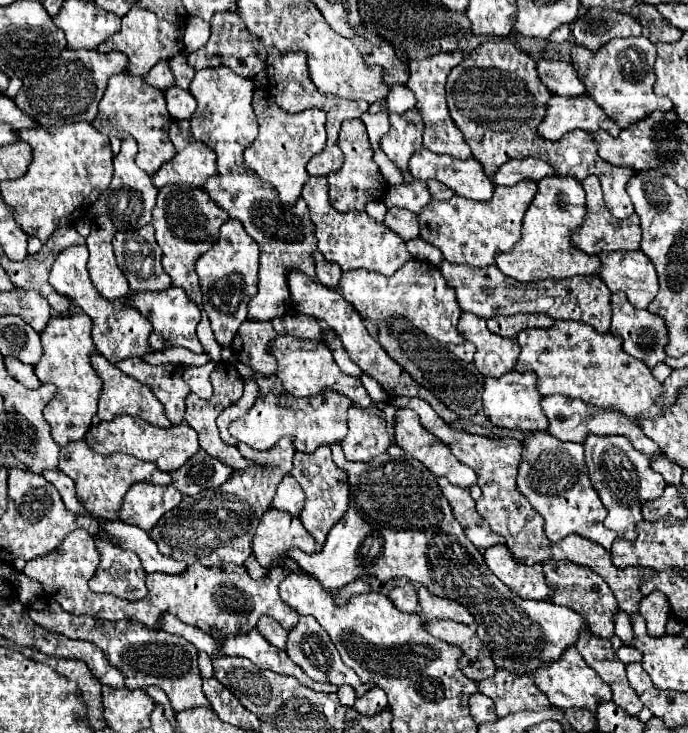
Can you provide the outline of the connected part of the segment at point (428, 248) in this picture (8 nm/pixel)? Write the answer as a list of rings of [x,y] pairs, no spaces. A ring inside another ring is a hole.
[[[417,236],[417,238],[413,238],[413,240],[407,240],[405,246],[407,246],[407,250],[411,252],[413,258],[425,260],[425,262],[429,262],[429,264],[433,264],[433,266],[441,266],[441,262],[445,260],[443,254],[437,252],[437,248],[435,248],[433,244],[429,244],[427,240],[423,240],[421,236]]]

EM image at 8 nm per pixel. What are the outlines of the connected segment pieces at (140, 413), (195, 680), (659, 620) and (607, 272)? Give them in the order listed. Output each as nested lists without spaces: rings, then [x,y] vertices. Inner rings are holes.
[[[93,354],[93,360],[91,360],[95,372],[101,376],[103,380],[103,390],[101,390],[101,396],[99,396],[99,412],[97,416],[101,420],[111,420],[113,416],[119,416],[119,414],[131,414],[135,418],[143,418],[155,426],[163,426],[163,428],[171,428],[171,420],[167,418],[165,414],[165,408],[163,404],[157,402],[153,390],[145,384],[139,384],[135,378],[129,378],[127,374],[123,374],[119,368],[115,368],[107,358],[103,358],[101,354]]]
[[[41,596],[37,602],[29,606],[29,616],[33,618],[35,624],[39,624],[45,630],[51,630],[55,634],[63,634],[67,638],[77,638],[77,640],[87,640],[97,644],[107,660],[119,668],[125,676],[125,686],[129,690],[143,688],[143,686],[157,686],[161,688],[169,700],[175,712],[195,708],[195,706],[205,706],[211,708],[209,700],[205,698],[201,690],[201,674],[197,668],[197,648],[187,642],[181,636],[149,628],[141,622],[135,620],[97,620],[87,614],[69,614],[65,612],[55,600]]]
[[[651,592],[641,600],[639,614],[647,622],[647,634],[649,636],[659,638],[659,636],[667,634],[665,632],[667,612],[669,612],[669,602],[667,602],[667,596],[663,592]]]
[[[633,250],[633,252],[603,252],[599,254],[603,270],[599,272],[601,280],[609,286],[611,292],[625,292],[629,302],[635,308],[647,308],[651,300],[655,298],[659,290],[659,278],[655,274],[655,266],[651,258],[643,250]]]

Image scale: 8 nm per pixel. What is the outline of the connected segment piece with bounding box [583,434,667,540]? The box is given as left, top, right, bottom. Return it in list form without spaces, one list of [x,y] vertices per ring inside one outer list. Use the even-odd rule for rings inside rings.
[[[589,434],[585,438],[585,464],[589,470],[589,478],[593,488],[599,492],[607,508],[605,526],[617,532],[617,538],[633,540],[635,538],[635,524],[643,520],[641,506],[645,502],[657,500],[665,492],[665,480],[659,472],[651,468],[651,458],[633,448],[627,436],[595,436]]]

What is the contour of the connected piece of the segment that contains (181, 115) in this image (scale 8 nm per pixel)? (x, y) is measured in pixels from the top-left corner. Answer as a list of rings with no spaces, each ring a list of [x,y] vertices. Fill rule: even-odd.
[[[171,86],[165,92],[165,100],[167,100],[167,110],[173,118],[177,120],[189,120],[195,114],[195,98],[187,92],[181,90],[179,86]]]

